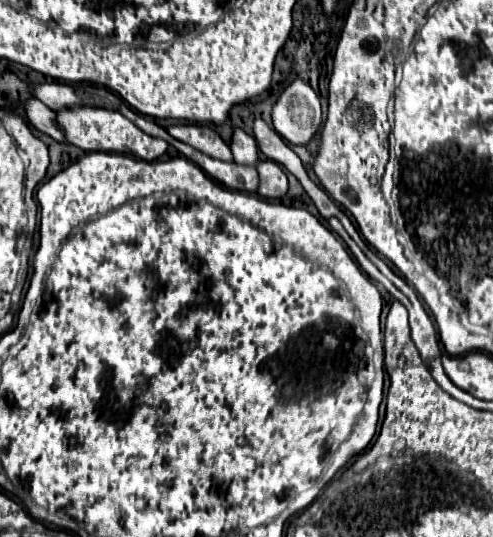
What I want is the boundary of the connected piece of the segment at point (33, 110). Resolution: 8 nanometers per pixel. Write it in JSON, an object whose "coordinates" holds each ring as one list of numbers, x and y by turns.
{"coordinates":[[29,98,23,102,23,108,25,108,25,118,27,122,37,128,39,132,51,136,53,140,59,140,63,142,63,132,61,128,57,128,55,124,55,112,49,110,43,102,39,102,37,98]]}

